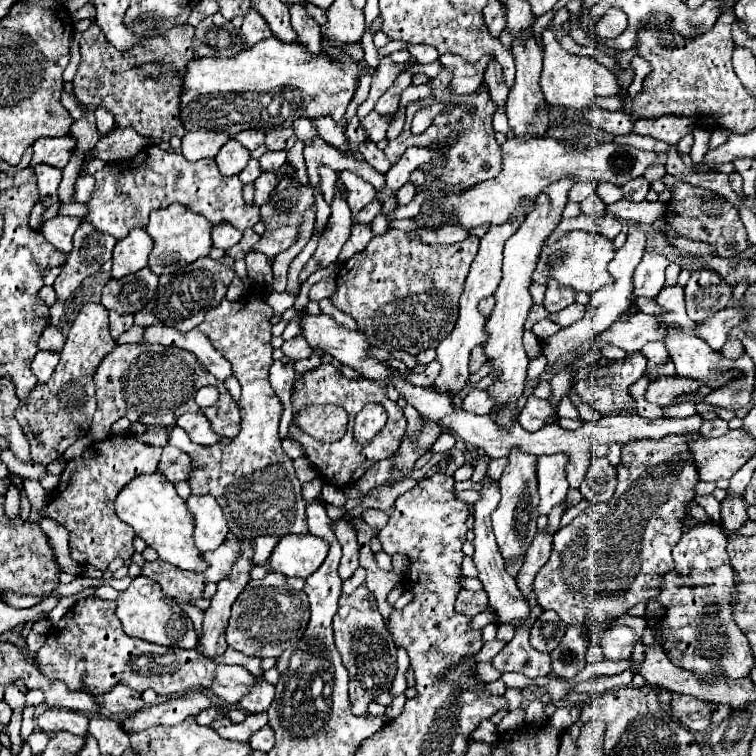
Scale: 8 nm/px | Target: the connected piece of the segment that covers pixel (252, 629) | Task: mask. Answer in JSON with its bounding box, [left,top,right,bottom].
[226,571,310,657]

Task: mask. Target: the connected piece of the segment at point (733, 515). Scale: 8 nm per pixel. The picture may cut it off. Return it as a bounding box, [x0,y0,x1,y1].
[720,497,748,535]

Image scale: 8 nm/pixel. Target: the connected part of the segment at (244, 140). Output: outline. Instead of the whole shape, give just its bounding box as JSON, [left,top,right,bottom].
[236,131,264,151]

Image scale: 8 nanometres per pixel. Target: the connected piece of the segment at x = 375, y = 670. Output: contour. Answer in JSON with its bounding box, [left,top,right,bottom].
[334,585,396,715]

